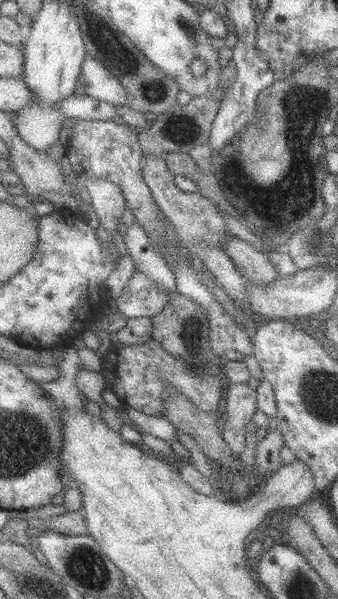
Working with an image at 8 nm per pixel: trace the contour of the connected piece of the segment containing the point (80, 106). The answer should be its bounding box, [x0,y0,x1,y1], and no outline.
[58,94,119,124]

